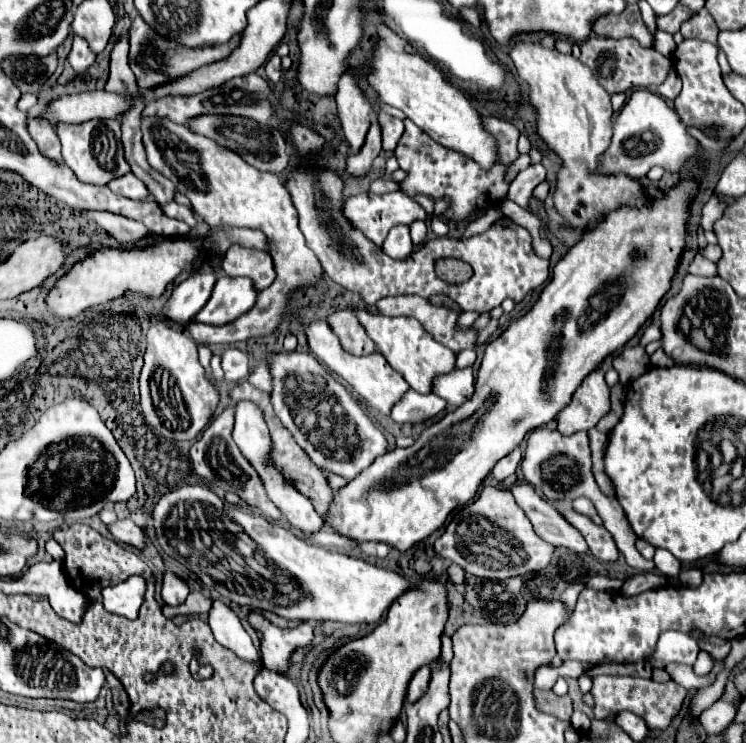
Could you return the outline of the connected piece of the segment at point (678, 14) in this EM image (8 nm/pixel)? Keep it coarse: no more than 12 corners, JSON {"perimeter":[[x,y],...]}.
{"perimeter":[[677,6],[671,14],[657,18],[657,28],[675,34],[691,10]]}

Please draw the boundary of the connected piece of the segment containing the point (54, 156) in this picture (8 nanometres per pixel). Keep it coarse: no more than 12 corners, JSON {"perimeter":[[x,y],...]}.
{"perimeter":[[27,120],[39,152],[61,162],[61,144],[47,120]]}

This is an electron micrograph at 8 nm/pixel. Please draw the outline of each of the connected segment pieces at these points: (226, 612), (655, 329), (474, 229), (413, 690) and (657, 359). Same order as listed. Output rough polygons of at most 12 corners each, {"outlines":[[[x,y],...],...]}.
{"outlines":[[[213,600],[209,626],[235,654],[259,654],[237,614]],[[652,323],[645,329],[639,344],[661,340],[660,327]],[[490,208],[469,221],[462,238],[481,234],[504,214]],[[421,666],[409,682],[407,702],[427,692],[431,668]],[[659,348],[651,356],[651,365],[671,367],[674,360]]]}

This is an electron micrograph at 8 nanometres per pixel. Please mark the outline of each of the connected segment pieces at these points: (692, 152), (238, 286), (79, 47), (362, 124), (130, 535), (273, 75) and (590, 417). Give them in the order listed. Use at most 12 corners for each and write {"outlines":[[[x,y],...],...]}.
{"outlines":[[[639,88],[601,172],[679,174],[697,154],[675,108]],[[221,274],[211,300],[195,316],[227,324],[257,304],[249,278]],[[73,38],[67,60],[75,74],[83,74],[95,62],[87,42]],[[351,74],[339,80],[337,110],[353,152],[365,144],[371,102]],[[131,520],[107,528],[115,540],[145,550],[145,530]],[[271,54],[265,70],[269,82],[277,84],[281,78],[281,58]],[[593,370],[557,414],[561,434],[591,430],[611,410]]]}

